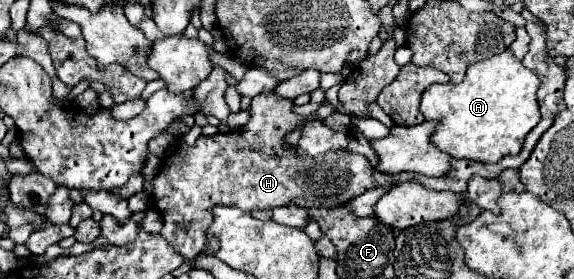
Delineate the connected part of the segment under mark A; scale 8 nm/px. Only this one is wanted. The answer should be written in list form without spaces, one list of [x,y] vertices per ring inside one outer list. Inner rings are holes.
[[[509,50],[469,64],[461,84],[433,84],[423,92],[421,114],[425,120],[439,120],[431,142],[453,158],[477,162],[497,162],[507,154],[519,154],[525,136],[541,120],[537,102],[539,86],[539,76],[525,68]]]

